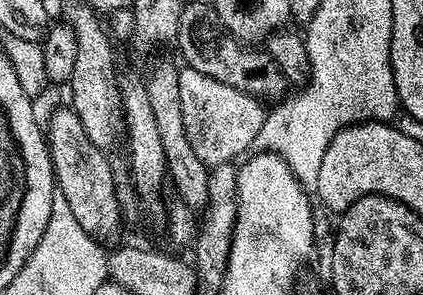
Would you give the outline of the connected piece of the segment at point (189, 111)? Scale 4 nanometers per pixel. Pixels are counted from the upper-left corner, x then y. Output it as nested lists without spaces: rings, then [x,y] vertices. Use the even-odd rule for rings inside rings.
[[[190,68],[180,69],[181,116],[185,116],[185,136],[193,144],[193,152],[208,168],[223,166],[238,154],[246,155],[255,145],[257,132],[265,117],[265,106],[246,89],[229,88],[209,76]]]

